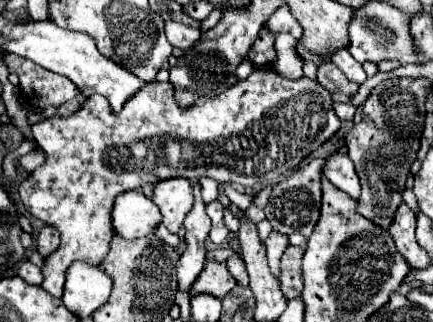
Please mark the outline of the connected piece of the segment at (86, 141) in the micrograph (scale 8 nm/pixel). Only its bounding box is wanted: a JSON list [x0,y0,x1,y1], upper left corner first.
[18,68,340,296]

